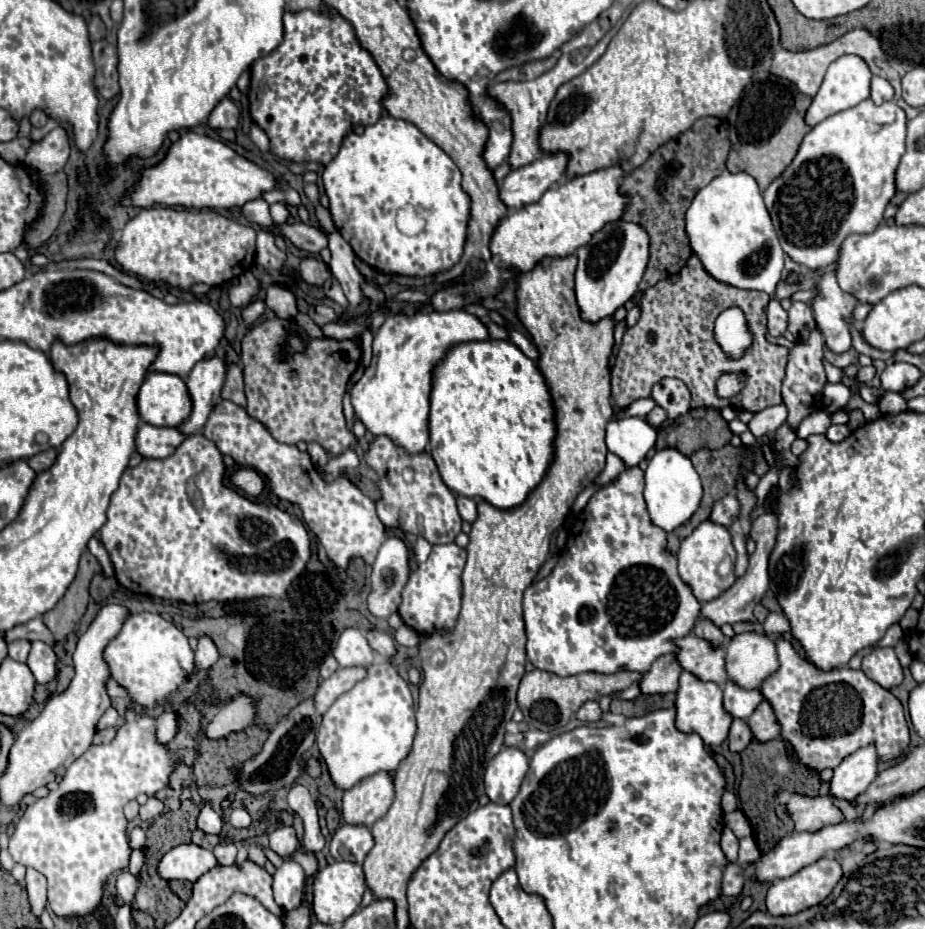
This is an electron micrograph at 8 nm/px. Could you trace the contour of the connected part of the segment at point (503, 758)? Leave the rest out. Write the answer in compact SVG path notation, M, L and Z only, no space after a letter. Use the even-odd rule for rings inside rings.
M504 747L488 763L484 773L484 789L490 801L498 805L508 805L518 795L526 771L526 755L514 747Z

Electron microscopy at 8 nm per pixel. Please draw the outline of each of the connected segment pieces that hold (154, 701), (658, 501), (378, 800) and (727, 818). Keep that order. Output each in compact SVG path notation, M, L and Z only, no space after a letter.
M132 613L122 623L120 633L106 645L104 661L108 663L110 677L122 685L132 703L144 709L168 705L168 699L178 693L178 687L194 673L194 649L188 637L158 613Z
M662 449L654 453L654 457L648 461L648 467L644 471L644 483L646 483L644 499L650 511L650 521L656 527L664 529L666 533L684 525L700 505L702 499L700 477L694 471L690 459L678 453L676 449Z
M376 773L364 783L348 789L342 799L342 819L348 825L372 827L382 819L394 799L394 783L390 775Z
M742 811L726 813L726 815L724 815L724 824L736 833L736 837L748 837L748 835L752 835L750 823L748 823L748 819L744 817Z

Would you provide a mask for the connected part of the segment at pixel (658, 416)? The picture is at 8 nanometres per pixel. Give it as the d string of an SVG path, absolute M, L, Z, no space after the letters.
M656 405L656 407L654 407L654 409L652 409L644 419L646 419L646 423L648 423L650 427L656 427L656 429L658 429L658 427L666 421L666 411L664 411L662 407Z

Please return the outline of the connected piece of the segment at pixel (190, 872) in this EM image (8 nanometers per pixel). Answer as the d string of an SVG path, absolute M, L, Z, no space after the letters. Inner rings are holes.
M190 843L178 845L172 851L168 851L158 865L158 873L162 875L162 879L168 881L184 879L196 883L204 873L208 873L214 867L220 867L214 853Z

